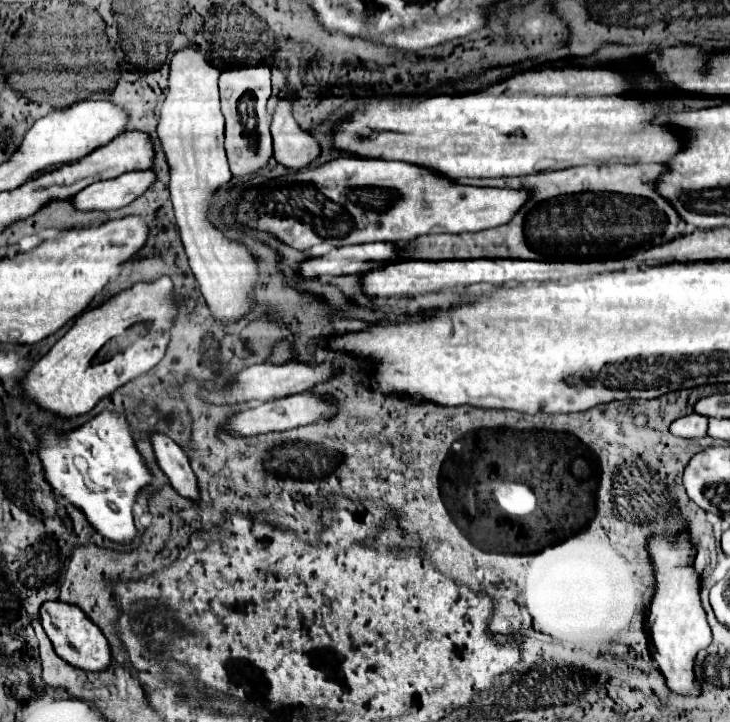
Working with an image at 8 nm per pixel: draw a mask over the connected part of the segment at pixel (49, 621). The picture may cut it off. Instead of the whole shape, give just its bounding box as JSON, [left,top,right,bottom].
[41,601,111,671]

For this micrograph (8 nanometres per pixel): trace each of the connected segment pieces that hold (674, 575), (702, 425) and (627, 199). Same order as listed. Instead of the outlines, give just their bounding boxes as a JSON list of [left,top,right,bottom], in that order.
[[647,535,711,697],[669,413,709,439],[401,165,685,261]]

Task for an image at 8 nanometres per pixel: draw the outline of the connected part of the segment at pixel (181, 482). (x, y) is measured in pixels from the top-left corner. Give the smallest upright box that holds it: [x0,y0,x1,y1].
[151,435,201,503]

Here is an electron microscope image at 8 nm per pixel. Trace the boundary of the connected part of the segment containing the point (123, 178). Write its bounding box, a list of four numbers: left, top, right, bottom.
[73,171,157,211]

